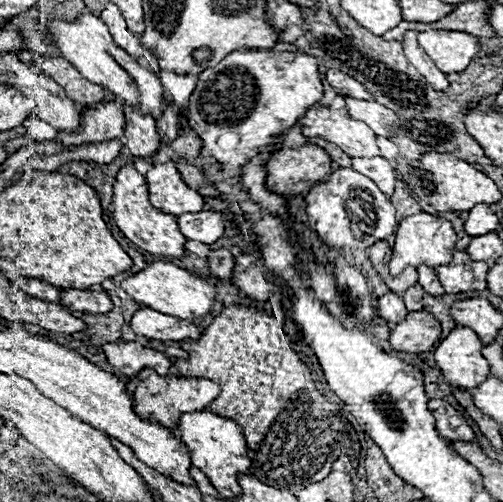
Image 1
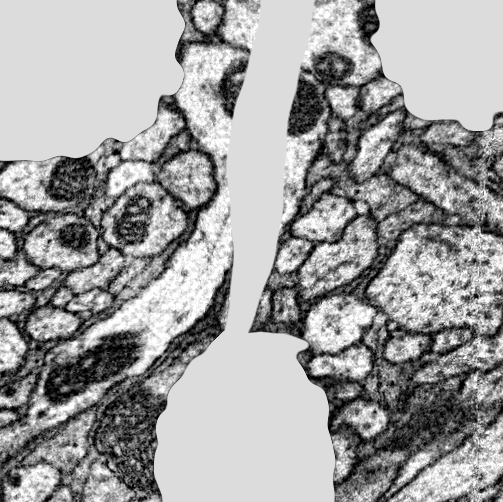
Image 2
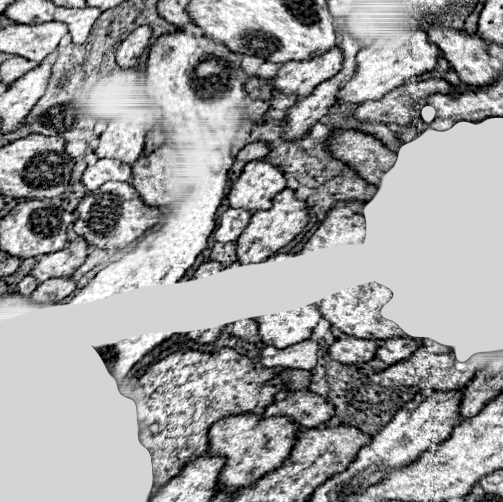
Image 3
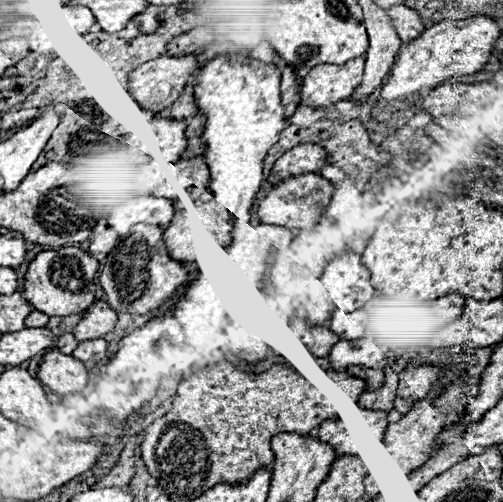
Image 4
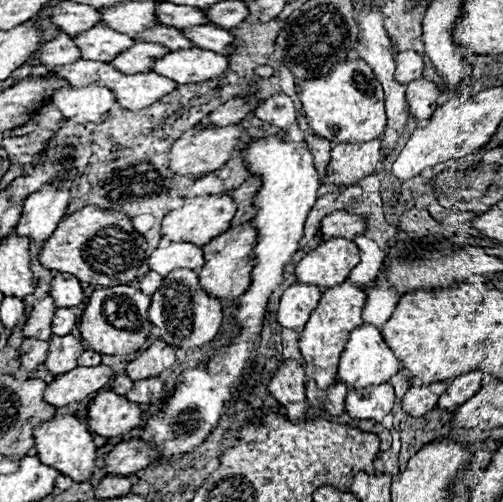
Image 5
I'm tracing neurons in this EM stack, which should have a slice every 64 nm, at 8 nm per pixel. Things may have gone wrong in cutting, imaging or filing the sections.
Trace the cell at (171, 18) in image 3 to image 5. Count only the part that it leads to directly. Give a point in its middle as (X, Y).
(279, 110)

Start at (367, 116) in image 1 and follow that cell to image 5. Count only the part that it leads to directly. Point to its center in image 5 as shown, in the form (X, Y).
(200, 153)

